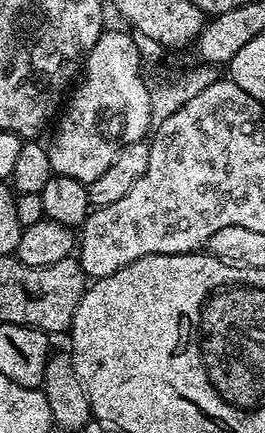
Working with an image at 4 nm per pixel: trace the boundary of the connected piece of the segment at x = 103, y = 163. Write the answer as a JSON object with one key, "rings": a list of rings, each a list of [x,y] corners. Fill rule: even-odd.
{"rings":[[[103,29],[92,52],[86,55],[80,81],[57,119],[58,131],[48,142],[55,174],[88,184],[108,169],[108,164],[116,160],[125,146],[143,141],[151,133],[152,90],[142,79],[142,69],[144,63],[133,44],[132,34],[126,30]]]}

